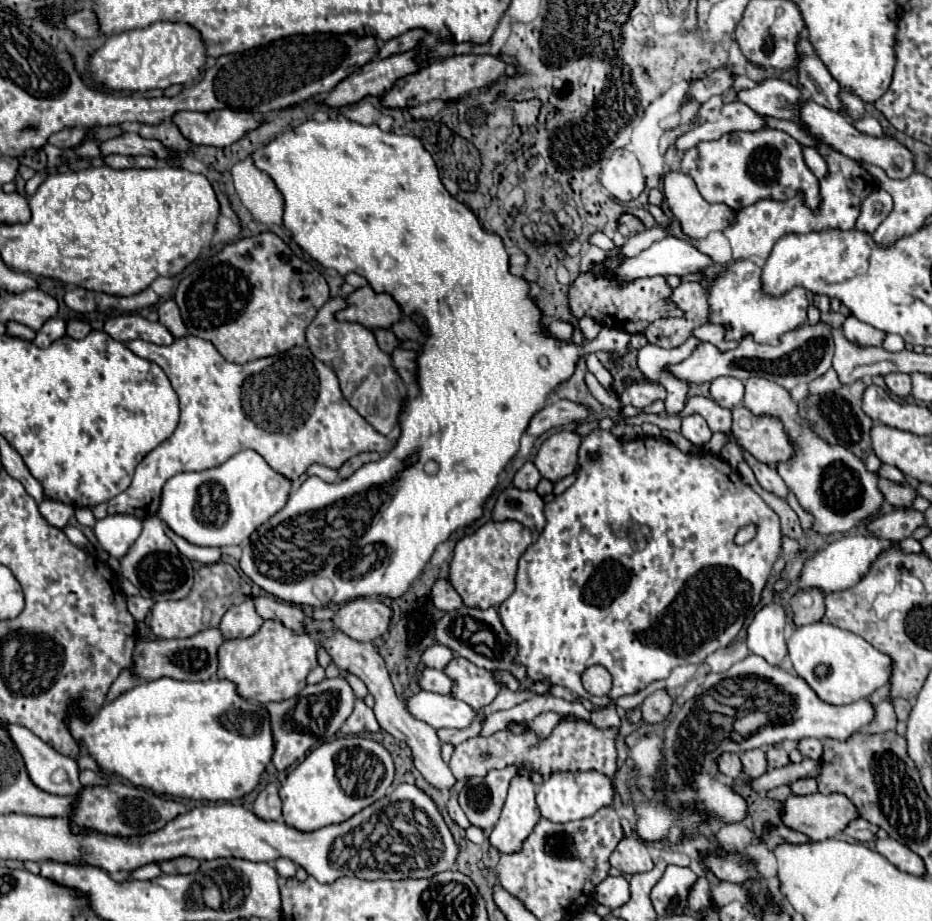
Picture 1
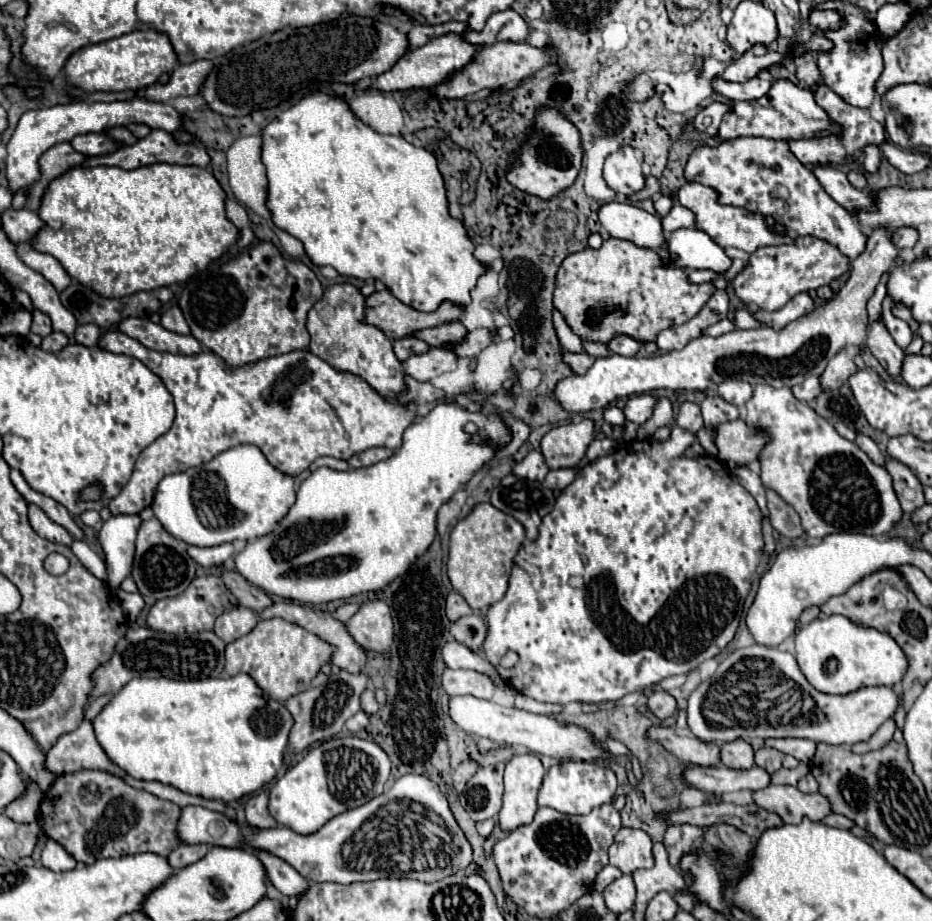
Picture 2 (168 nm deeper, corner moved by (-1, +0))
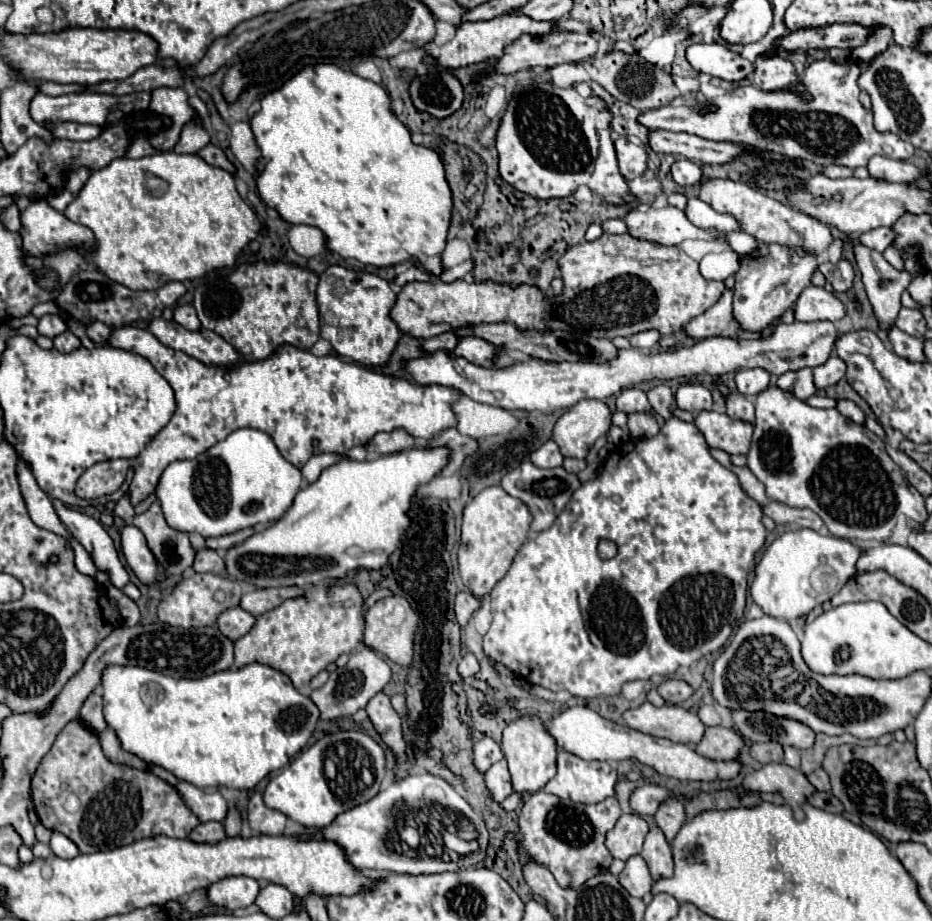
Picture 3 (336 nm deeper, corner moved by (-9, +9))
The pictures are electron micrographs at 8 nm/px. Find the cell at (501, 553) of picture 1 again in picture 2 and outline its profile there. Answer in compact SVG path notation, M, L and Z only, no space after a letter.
M490 503L476 505L464 521L456 523L450 533L448 577L454 591L458 591L474 611L486 611L506 595L512 563L524 539L524 527Z

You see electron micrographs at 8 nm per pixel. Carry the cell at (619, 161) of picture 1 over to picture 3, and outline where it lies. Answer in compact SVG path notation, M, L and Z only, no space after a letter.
M618 138L614 142L614 146L616 146L620 174L626 180L642 176L644 170L646 170L646 162L648 162L646 146L636 142L636 140L632 140L632 138Z

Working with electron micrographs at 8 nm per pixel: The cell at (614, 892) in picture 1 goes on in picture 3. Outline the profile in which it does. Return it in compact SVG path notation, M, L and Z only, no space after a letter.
M642 856L628 858L624 870L618 874L618 880L624 886L624 890L628 894L632 894L634 898L644 898L646 894L650 896L650 890L652 890L652 884L654 884L650 870L648 870Z

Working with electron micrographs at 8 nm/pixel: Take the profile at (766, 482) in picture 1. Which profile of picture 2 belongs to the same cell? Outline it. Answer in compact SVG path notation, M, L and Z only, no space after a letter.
M766 491L766 497L768 497L772 527L784 537L800 537L804 531L798 513L780 495L774 495L774 491Z

